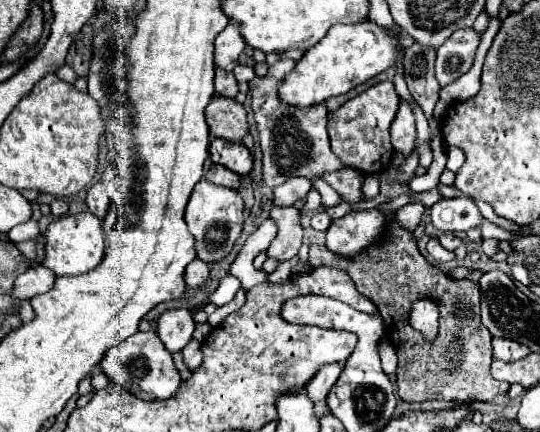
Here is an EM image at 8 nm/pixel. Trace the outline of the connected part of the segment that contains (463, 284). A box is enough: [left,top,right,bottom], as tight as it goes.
[309,222,509,404]

